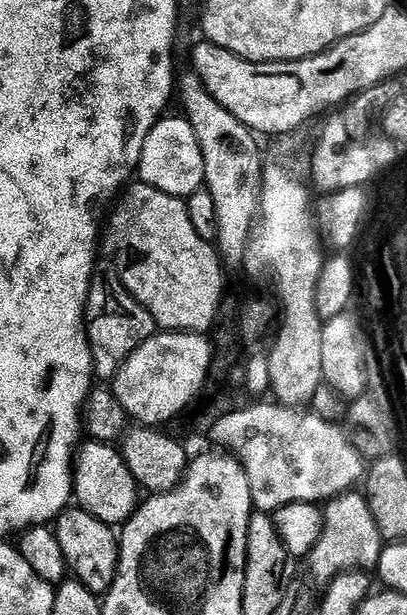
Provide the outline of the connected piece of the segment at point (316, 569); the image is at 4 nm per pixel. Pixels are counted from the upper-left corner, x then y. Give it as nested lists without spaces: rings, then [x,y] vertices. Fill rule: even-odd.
[[[352,490],[344,492],[336,497],[329,499],[322,508],[322,526],[316,542],[310,549],[306,557],[308,572],[311,578],[320,583],[320,586],[329,585],[335,578],[342,573],[349,572],[370,572],[373,571],[379,562],[379,556],[382,554],[384,540],[375,526],[374,517],[371,515],[365,497],[355,493]]]

